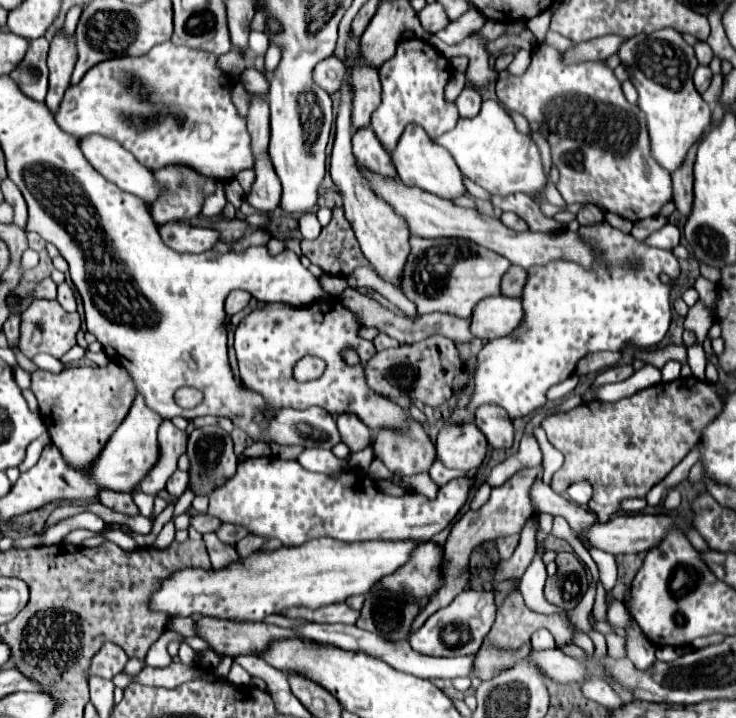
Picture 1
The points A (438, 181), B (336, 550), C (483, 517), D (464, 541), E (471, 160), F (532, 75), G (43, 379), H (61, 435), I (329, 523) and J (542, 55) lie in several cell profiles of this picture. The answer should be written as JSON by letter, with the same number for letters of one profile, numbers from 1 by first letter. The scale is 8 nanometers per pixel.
{"A":1,"B":2,"C":3,"D":3,"E":4,"F":5,"G":6,"H":6,"I":7,"J":5}

